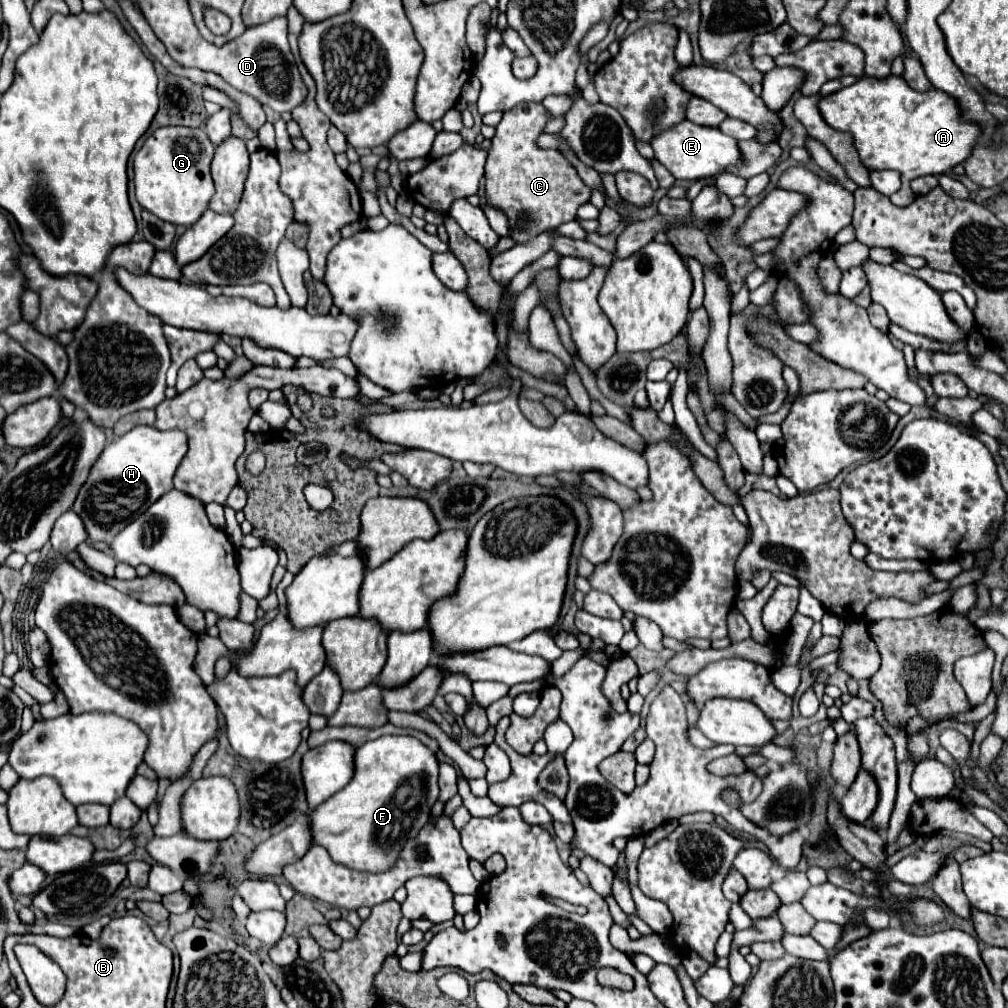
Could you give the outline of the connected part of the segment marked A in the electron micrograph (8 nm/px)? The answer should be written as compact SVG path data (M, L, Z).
M889 75L885 79L861 77L861 79L857 79L855 85L845 87L845 89L829 95L829 97L821 97L819 109L821 109L823 119L831 127L837 127L839 131L853 133L861 163L869 171L873 171L873 169L895 169L901 173L902 186L889 197L890 201L899 207L907 206L915 199L915 194L910 188L911 179L921 177L921 175L939 175L939 173L953 169L955 165L963 163L971 155L973 145L977 143L977 137L983 133L981 125L969 123L961 117L961 107L953 95L939 91L935 87L919 93L919 91L911 89L903 77L897 77L897 75Z

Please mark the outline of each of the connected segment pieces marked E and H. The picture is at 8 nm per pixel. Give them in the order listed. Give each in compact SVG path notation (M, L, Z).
M687 119L681 121L677 127L657 135L657 139L651 141L651 147L653 147L655 159L659 163L663 163L677 179L687 179L687 181L717 177L717 175L725 173L727 167L733 167L743 161L739 143L733 137L719 131L719 127L697 125Z
M149 425L133 427L123 437L111 441L99 455L85 485L73 503L73 511L83 519L89 541L111 541L133 519L143 515L163 493L173 489L173 475L187 453L187 435L181 431L159 431Z

